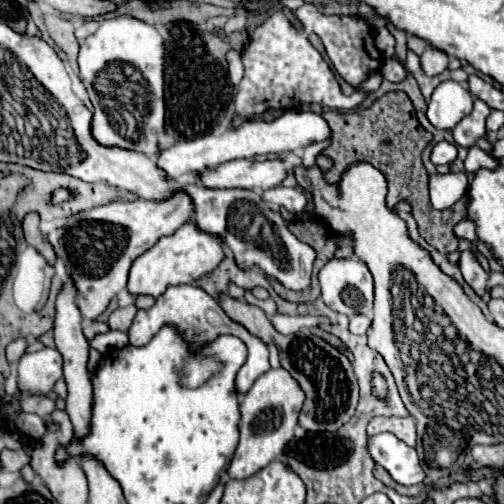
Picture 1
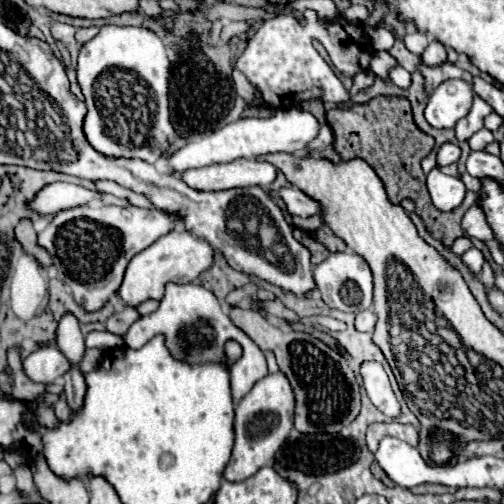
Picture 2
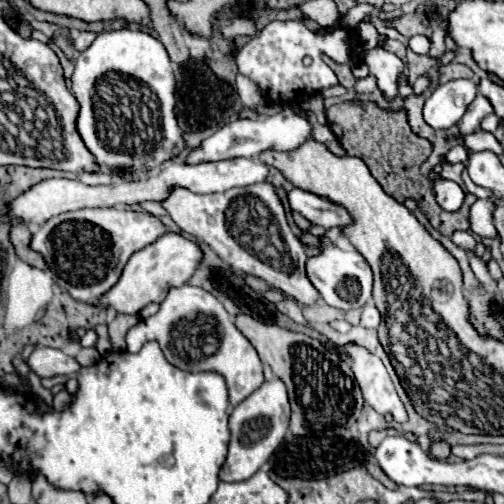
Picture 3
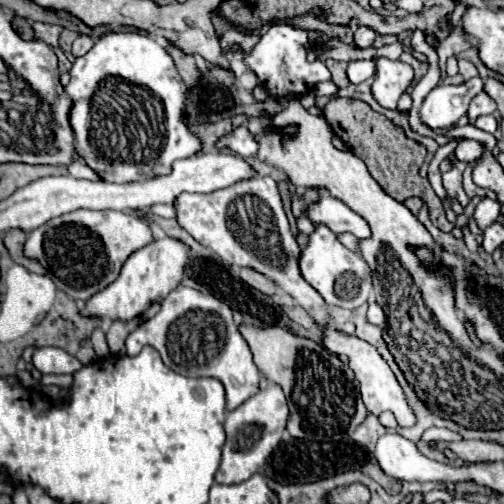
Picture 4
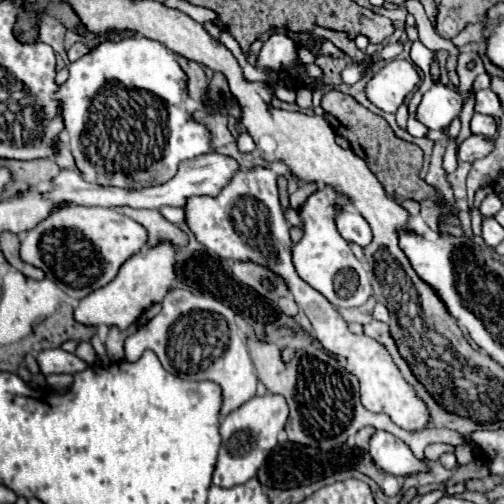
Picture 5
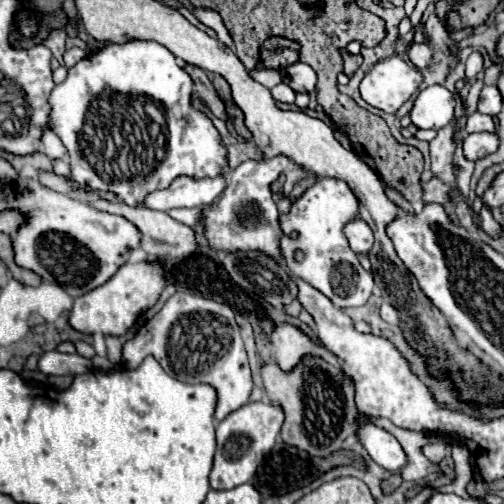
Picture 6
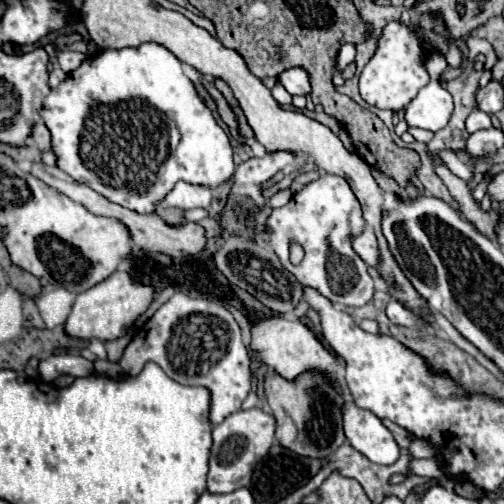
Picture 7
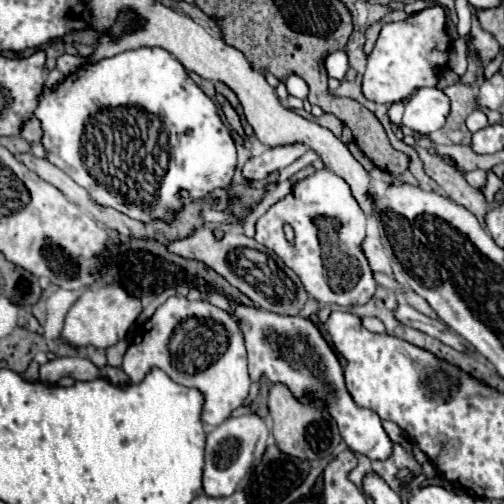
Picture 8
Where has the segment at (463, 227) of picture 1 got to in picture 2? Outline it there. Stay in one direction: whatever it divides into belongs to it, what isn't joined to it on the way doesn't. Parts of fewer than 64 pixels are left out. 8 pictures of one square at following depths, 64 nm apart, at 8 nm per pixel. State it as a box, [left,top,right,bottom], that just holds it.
[462,204,492,240]

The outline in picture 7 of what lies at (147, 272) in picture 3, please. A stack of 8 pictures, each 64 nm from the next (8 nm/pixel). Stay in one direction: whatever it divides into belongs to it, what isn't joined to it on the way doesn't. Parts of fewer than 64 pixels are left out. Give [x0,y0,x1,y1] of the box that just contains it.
[64,270,152,342]

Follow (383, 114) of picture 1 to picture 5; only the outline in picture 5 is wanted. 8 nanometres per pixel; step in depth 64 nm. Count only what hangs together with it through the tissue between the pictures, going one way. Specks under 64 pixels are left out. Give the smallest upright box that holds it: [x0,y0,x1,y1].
[322,88,436,202]

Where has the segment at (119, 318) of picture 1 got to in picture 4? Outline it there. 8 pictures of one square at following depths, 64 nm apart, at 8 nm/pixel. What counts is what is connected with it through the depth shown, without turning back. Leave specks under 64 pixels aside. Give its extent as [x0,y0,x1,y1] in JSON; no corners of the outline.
[106,318,140,356]

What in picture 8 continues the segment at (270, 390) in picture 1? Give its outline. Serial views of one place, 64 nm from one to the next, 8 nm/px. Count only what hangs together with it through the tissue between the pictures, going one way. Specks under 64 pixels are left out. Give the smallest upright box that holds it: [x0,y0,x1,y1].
[202,414,268,496]

